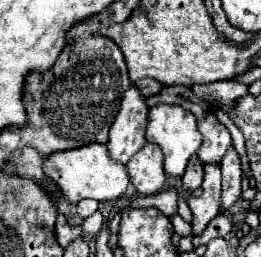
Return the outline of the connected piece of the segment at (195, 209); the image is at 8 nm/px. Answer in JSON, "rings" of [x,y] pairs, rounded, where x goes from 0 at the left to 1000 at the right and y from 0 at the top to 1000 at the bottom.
{"rings":[[[785,642],[785,696],[770,720],[770,759],[724,767],[724,805],[739,829],[739,907],[762,914],[793,868],[847,829],[847,658],[839,642]]]}

